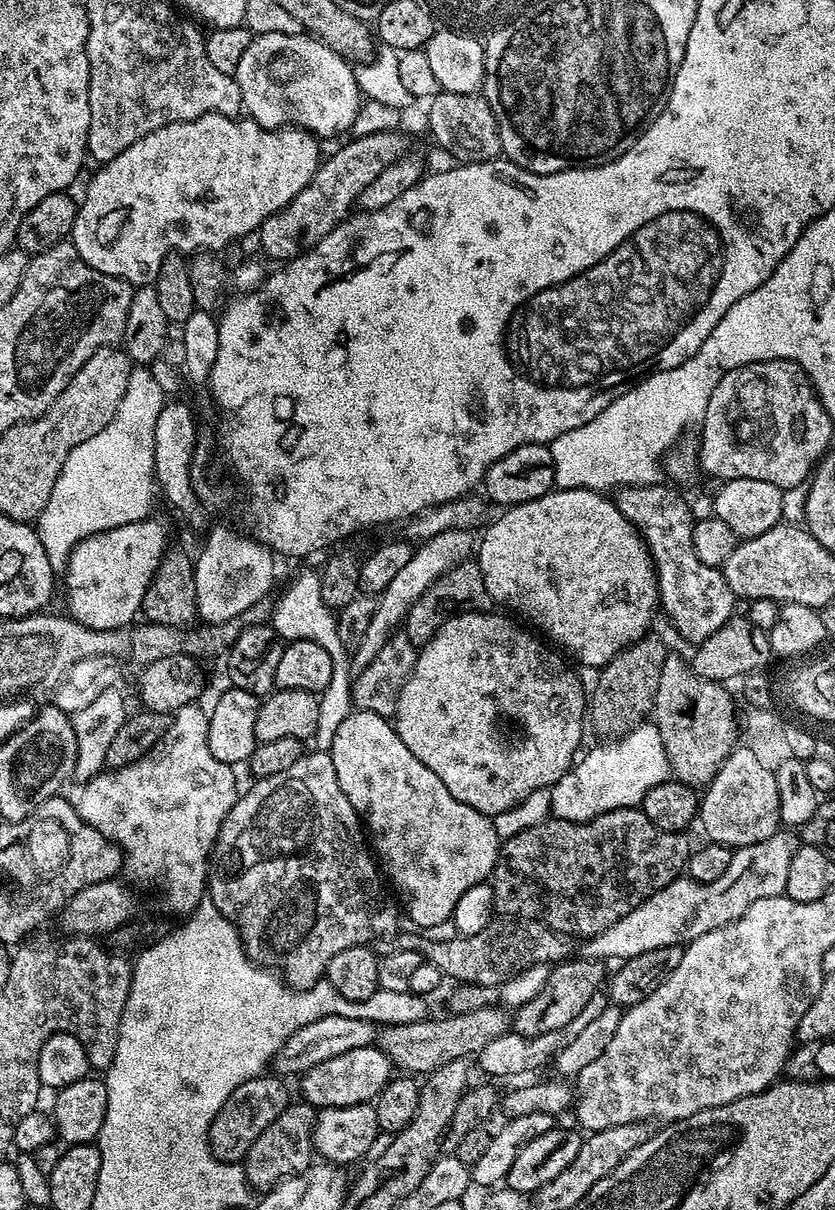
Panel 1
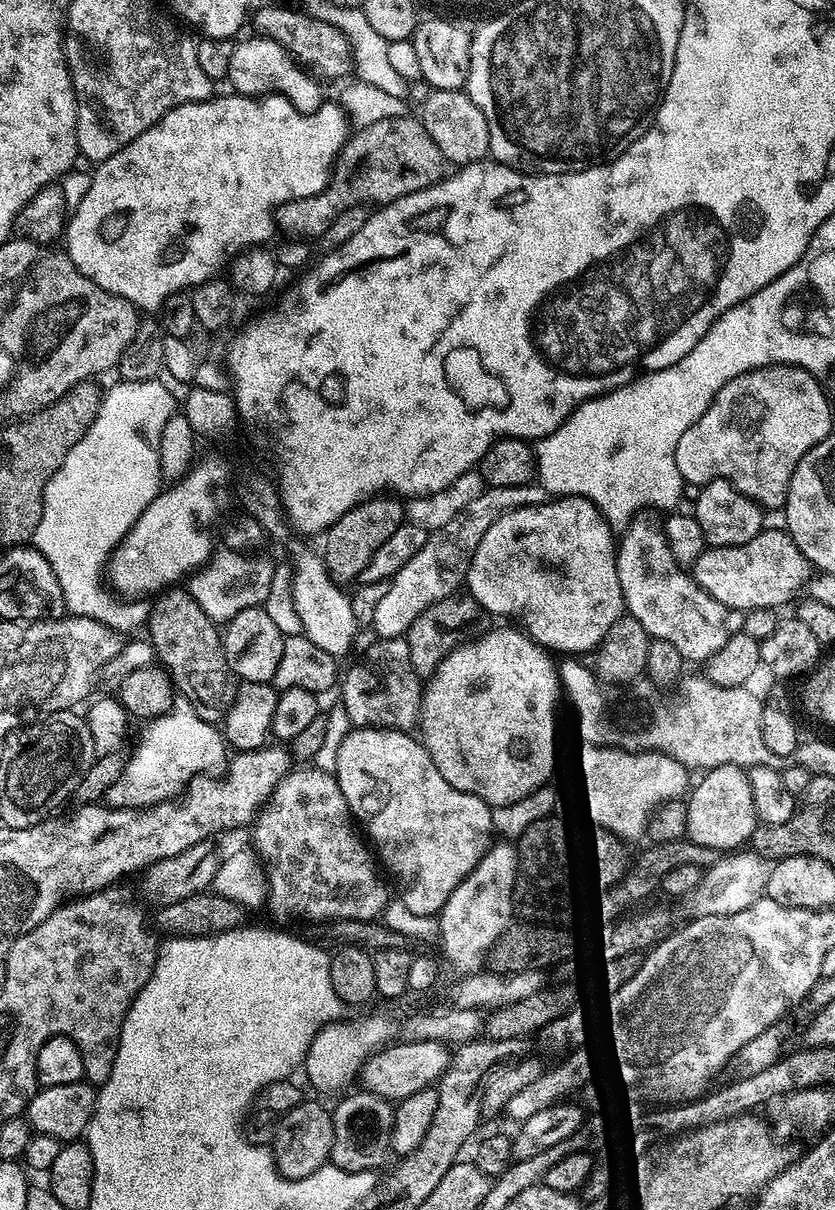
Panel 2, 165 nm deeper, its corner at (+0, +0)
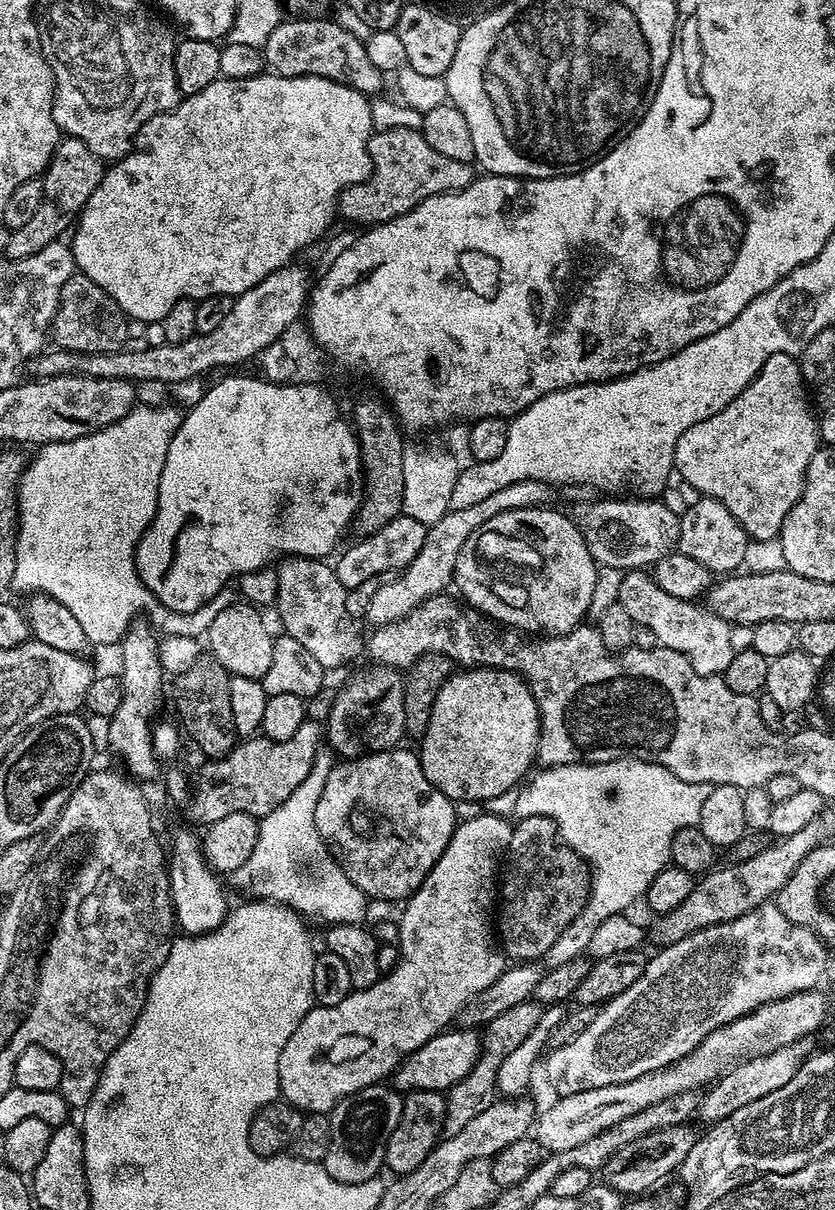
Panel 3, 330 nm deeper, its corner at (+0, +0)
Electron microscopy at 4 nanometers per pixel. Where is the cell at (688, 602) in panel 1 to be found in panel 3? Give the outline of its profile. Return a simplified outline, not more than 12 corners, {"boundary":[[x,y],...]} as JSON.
{"boundary":[[647,571],[621,576],[618,603],[698,674],[726,670],[728,622],[666,593]]}

